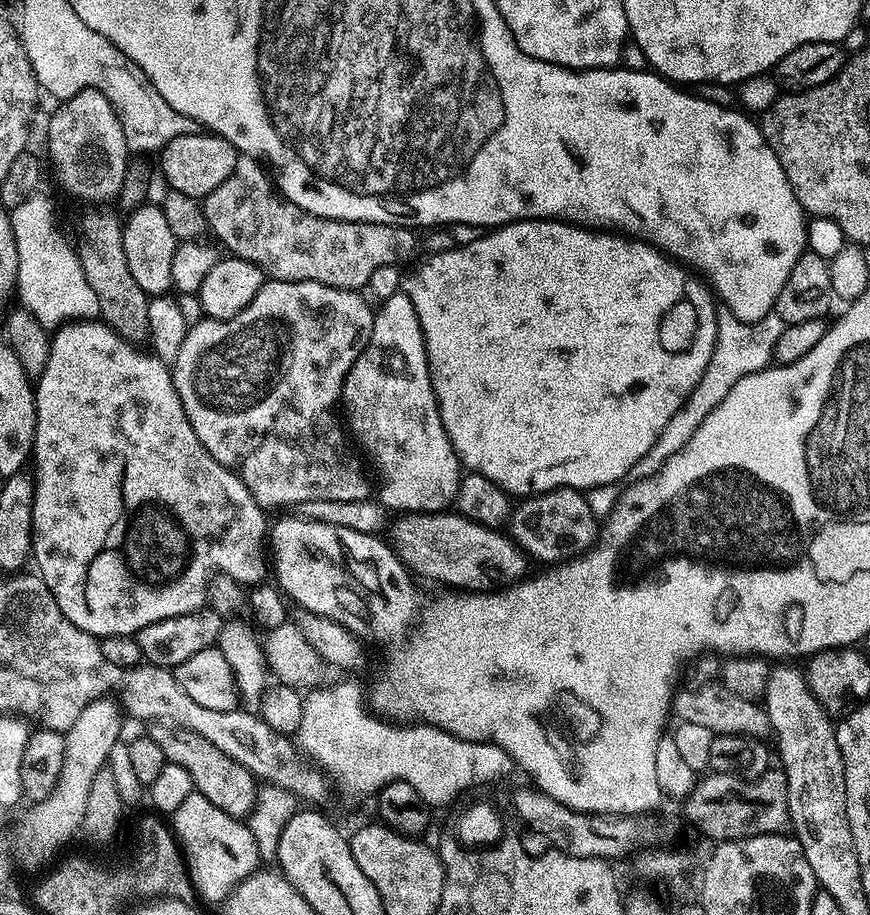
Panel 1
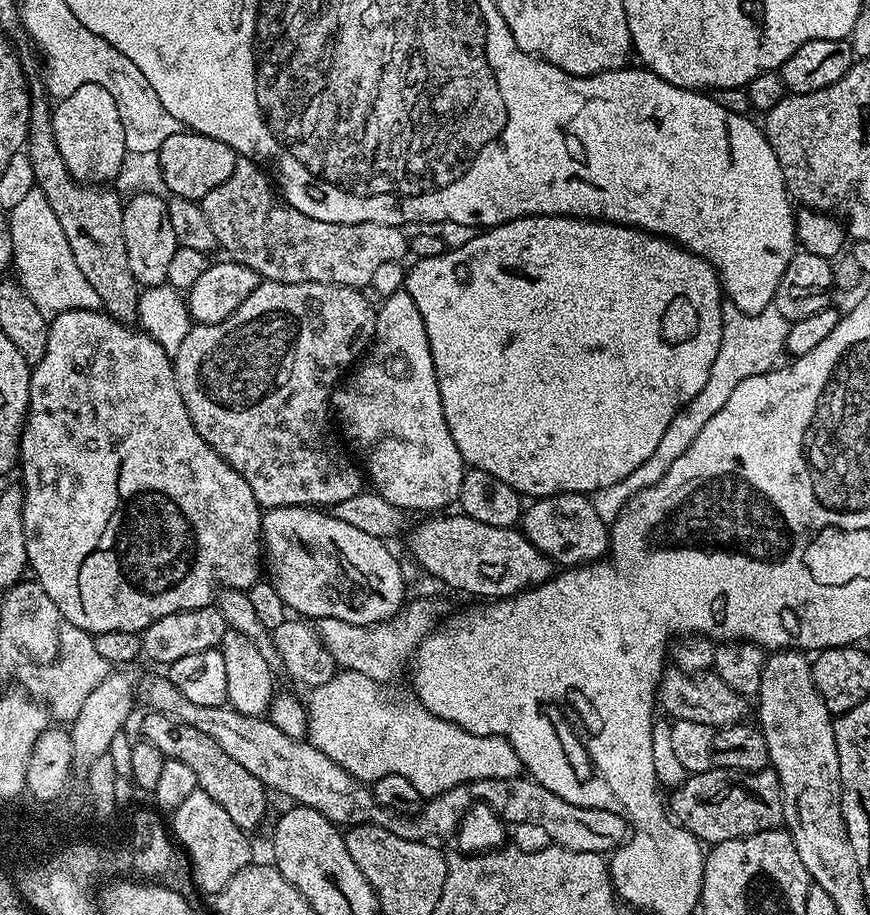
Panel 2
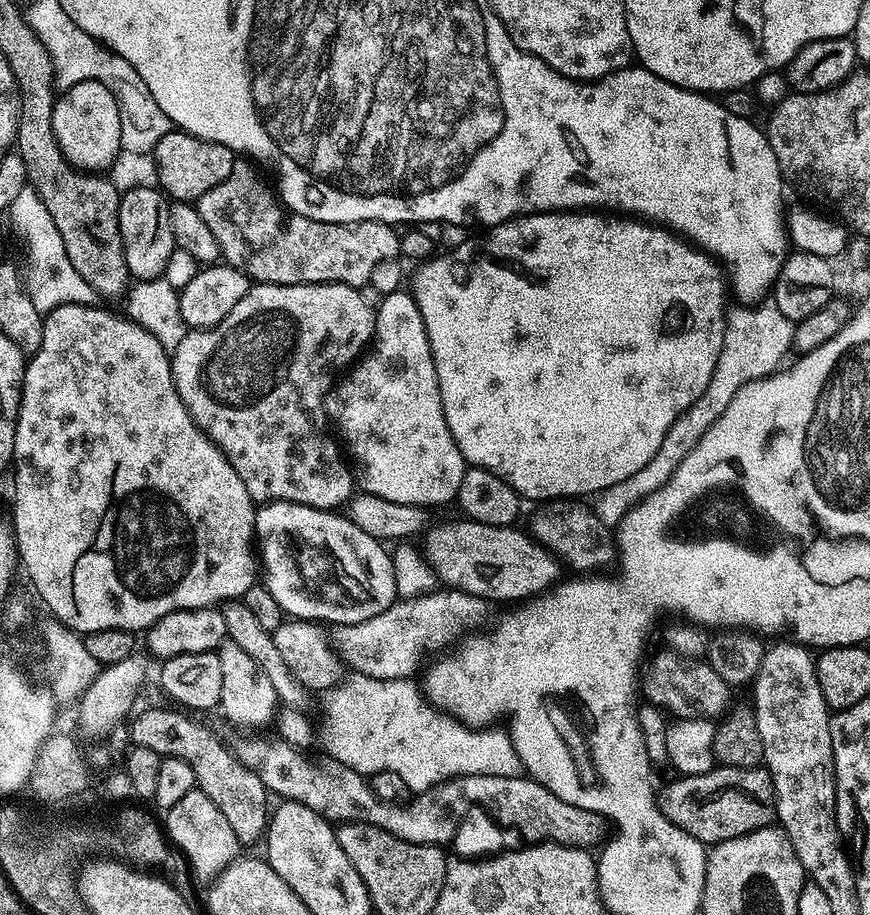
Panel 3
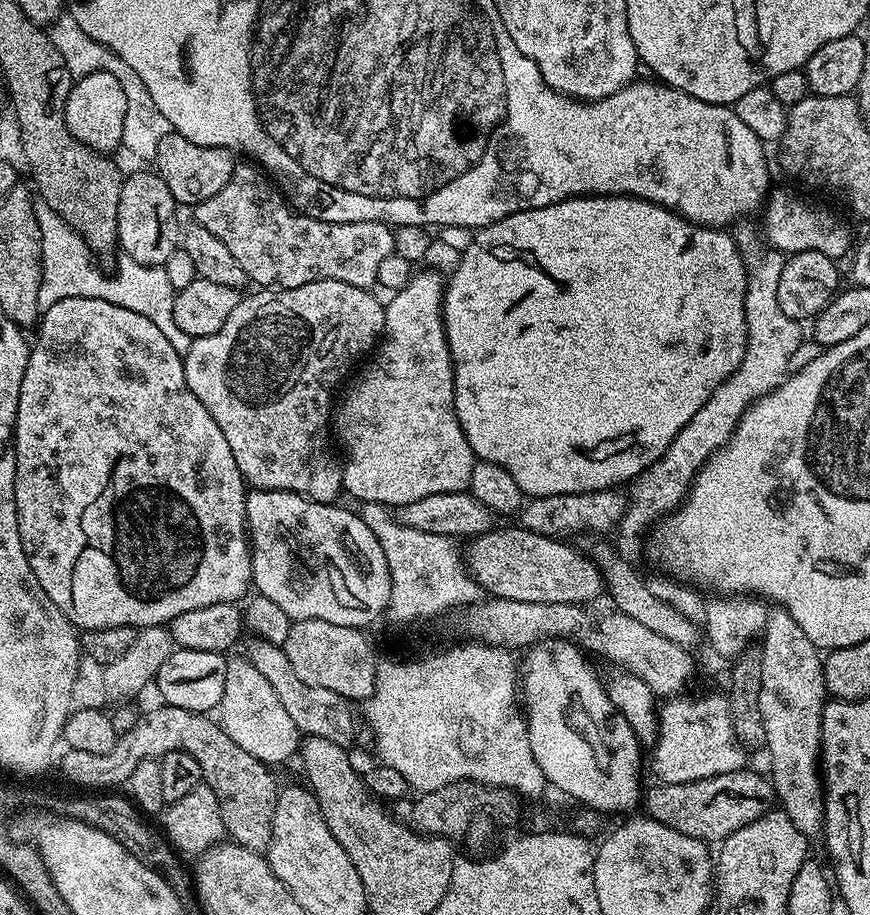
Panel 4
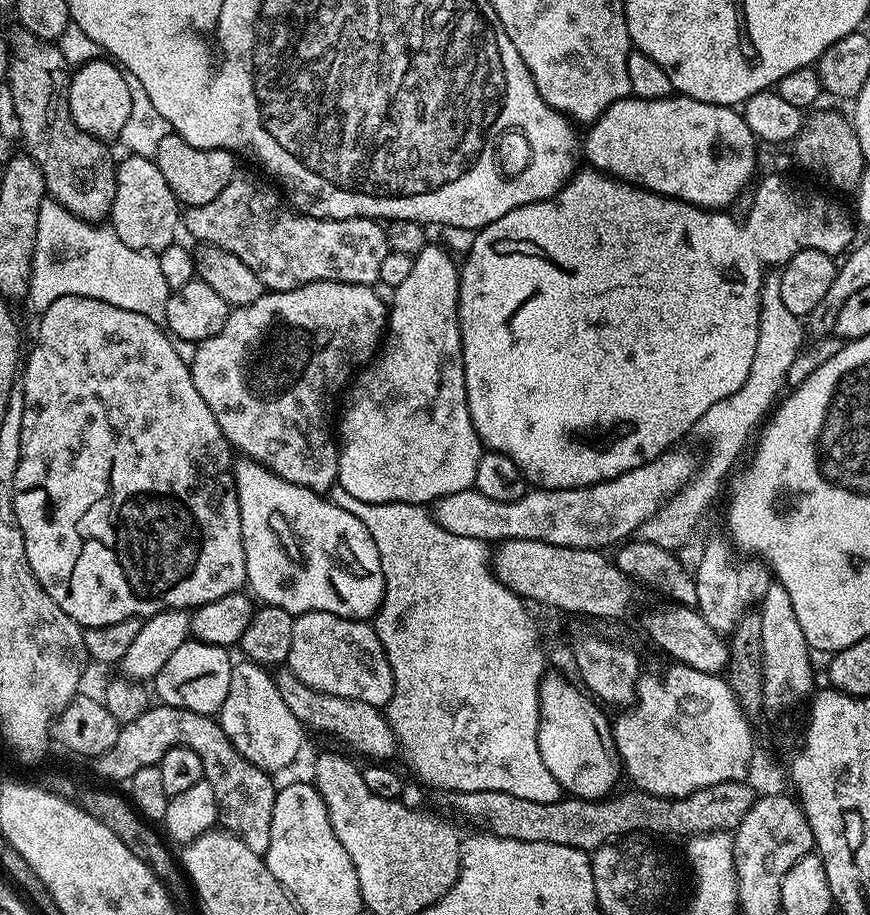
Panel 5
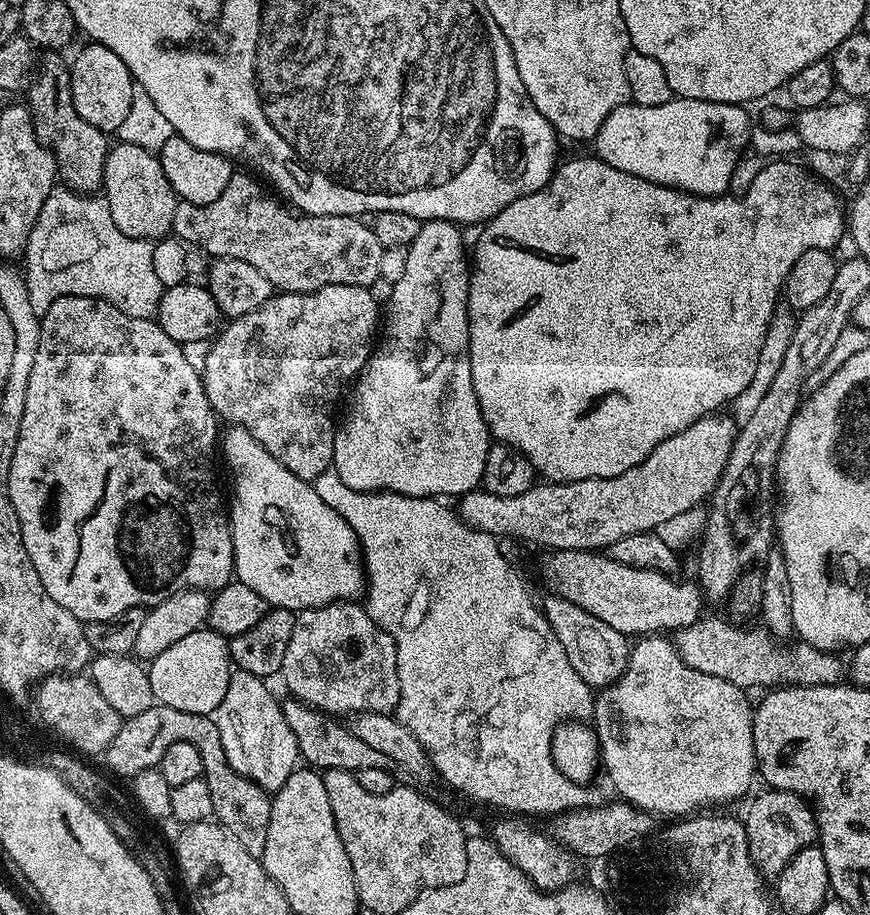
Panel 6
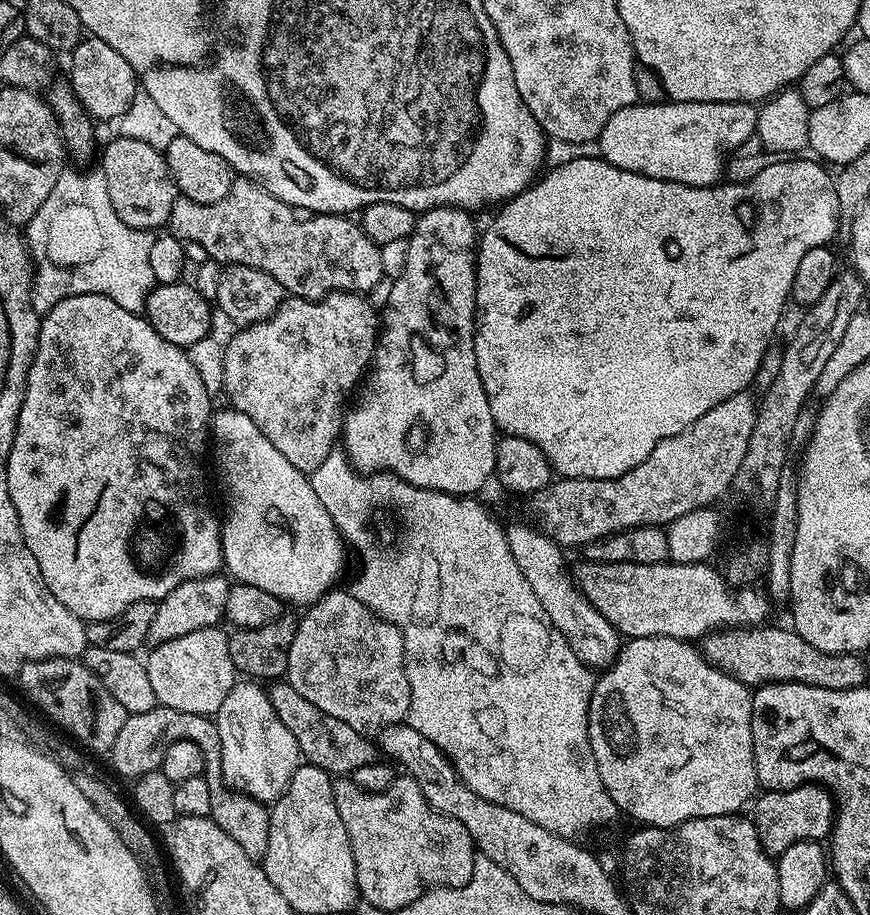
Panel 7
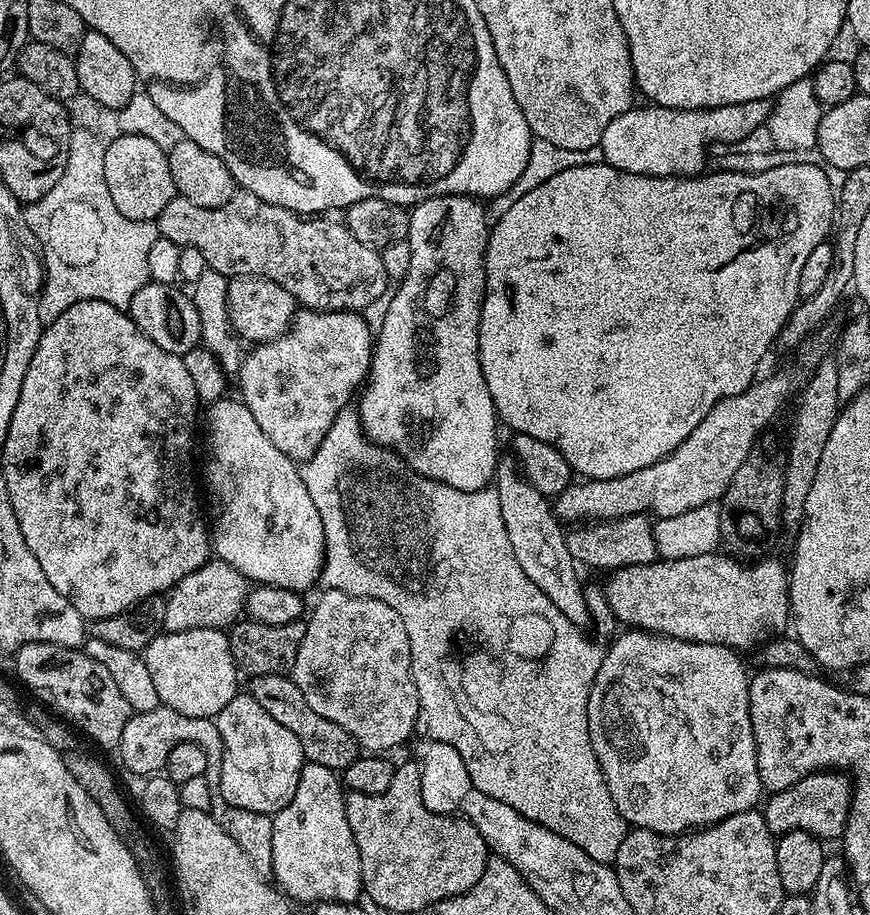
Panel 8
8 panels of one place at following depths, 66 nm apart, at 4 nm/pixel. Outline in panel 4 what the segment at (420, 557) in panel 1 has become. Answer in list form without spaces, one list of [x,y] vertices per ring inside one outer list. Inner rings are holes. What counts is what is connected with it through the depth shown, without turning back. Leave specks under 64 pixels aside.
[[[522,526],[516,528],[493,527],[490,532],[471,537],[472,544],[466,548],[466,567],[469,577],[476,581],[489,597],[497,600],[517,600],[518,602],[542,602],[543,604],[582,604],[589,605],[601,599],[600,591],[606,585],[600,569],[592,560],[591,555],[579,552],[576,548],[564,544],[563,539],[534,534]]]

